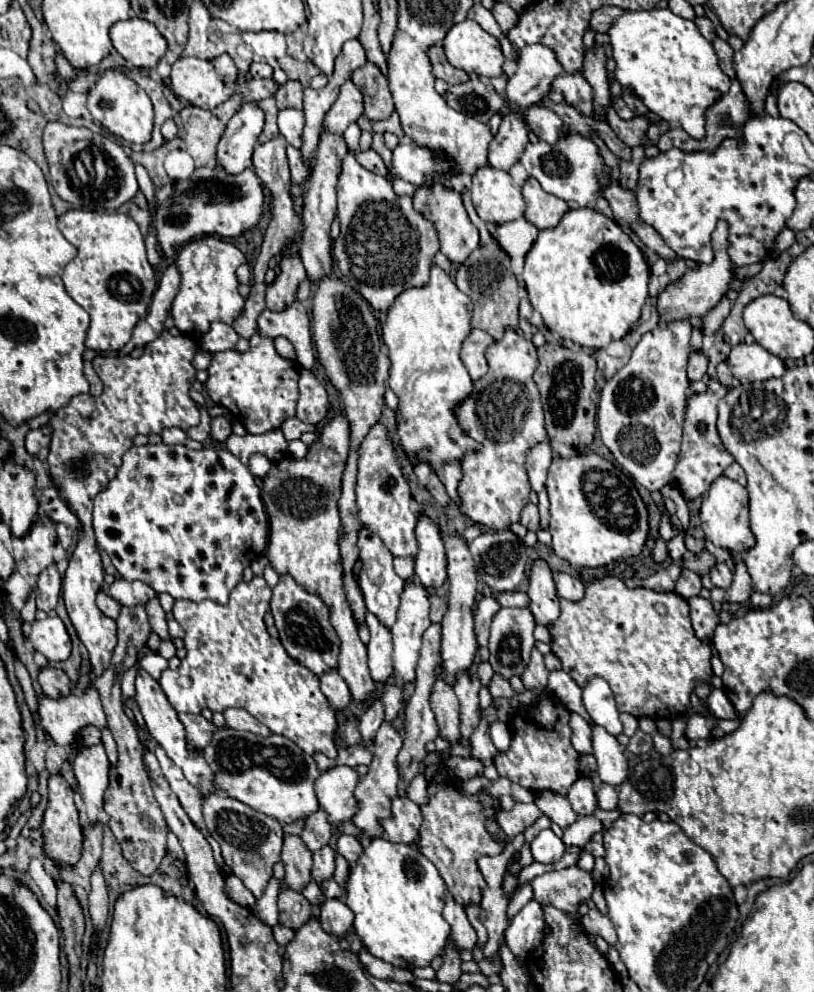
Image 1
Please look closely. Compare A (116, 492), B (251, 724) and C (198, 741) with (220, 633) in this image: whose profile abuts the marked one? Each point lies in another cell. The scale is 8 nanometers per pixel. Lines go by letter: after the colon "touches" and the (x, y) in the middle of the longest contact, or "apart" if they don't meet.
A: touches (211, 599)
B: touches (251, 716)
C: touches (189, 712)

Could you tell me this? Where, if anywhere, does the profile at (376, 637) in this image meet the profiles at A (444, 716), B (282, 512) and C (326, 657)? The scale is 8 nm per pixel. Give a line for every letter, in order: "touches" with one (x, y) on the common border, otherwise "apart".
A: apart
B: touches (368, 669)
C: apart

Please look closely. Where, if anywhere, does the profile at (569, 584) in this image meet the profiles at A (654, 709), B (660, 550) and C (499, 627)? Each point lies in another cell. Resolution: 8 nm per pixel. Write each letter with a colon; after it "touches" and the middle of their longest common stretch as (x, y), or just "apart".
A: touches (572, 600)
B: apart
C: apart

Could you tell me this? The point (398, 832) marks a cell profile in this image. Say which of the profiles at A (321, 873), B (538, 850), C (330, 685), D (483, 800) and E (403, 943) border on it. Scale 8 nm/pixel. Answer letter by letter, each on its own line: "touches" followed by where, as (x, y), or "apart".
A: apart
B: apart
C: apart
D: touches (421, 823)
E: touches (398, 842)

